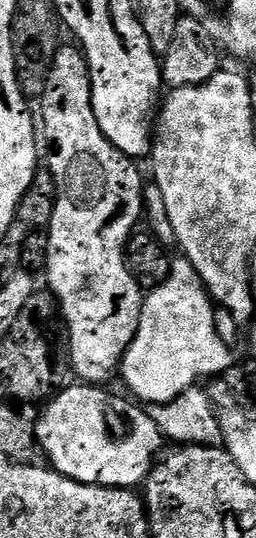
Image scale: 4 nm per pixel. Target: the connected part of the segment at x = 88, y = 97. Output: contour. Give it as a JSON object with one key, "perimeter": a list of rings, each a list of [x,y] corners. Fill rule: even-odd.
{"perimeter":[[[61,46],[57,50],[54,61],[52,62],[52,68],[50,69],[50,77],[46,81],[46,89],[42,98],[39,100],[39,103],[41,102],[40,111],[38,107],[38,115],[42,120],[42,139],[43,142],[44,139],[48,142],[48,151],[46,147],[46,163],[48,159],[46,170],[50,178],[56,182],[56,207],[52,210],[52,219],[48,222],[46,228],[46,234],[48,234],[48,286],[46,287],[55,300],[59,318],[66,328],[67,356],[74,375],[77,375],[81,379],[81,381],[79,380],[81,384],[104,383],[111,375],[115,376],[119,372],[120,363],[124,359],[124,354],[127,353],[129,345],[131,345],[138,333],[142,292],[140,286],[134,281],[132,274],[128,272],[128,266],[124,260],[124,249],[128,245],[128,239],[137,230],[138,224],[136,222],[142,219],[144,215],[144,188],[146,186],[146,180],[140,176],[140,171],[136,168],[139,166],[133,160],[126,158],[117,147],[110,145],[110,141],[104,136],[102,129],[98,129],[98,121],[94,117],[94,105],[92,104],[92,82],[90,81],[88,60],[84,58],[83,50],[79,46],[71,46]]]}

